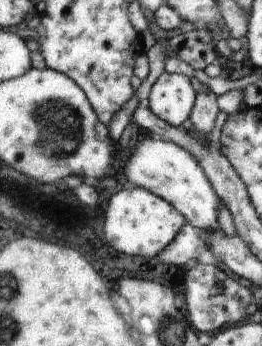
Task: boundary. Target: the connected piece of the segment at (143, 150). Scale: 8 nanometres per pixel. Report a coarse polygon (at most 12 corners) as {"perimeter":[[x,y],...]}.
{"perimeter":[[137,142],[124,176],[202,234],[222,200],[180,145]]}

